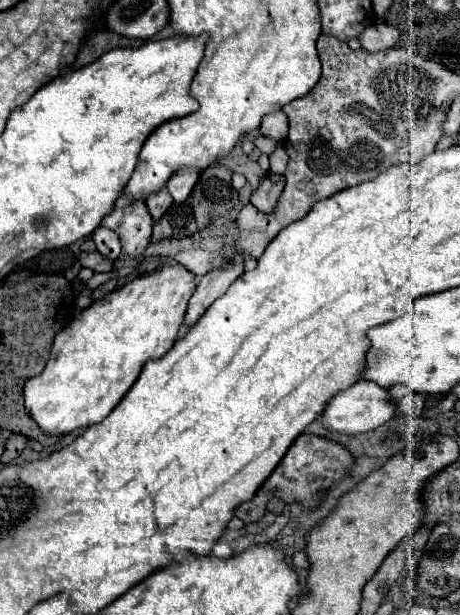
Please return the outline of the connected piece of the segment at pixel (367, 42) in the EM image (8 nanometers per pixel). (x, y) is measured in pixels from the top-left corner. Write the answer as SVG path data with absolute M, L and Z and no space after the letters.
M374 23L372 27L368 27L368 31L364 31L364 35L360 35L362 49L372 53L394 47L398 39L400 39L400 31L386 23Z

